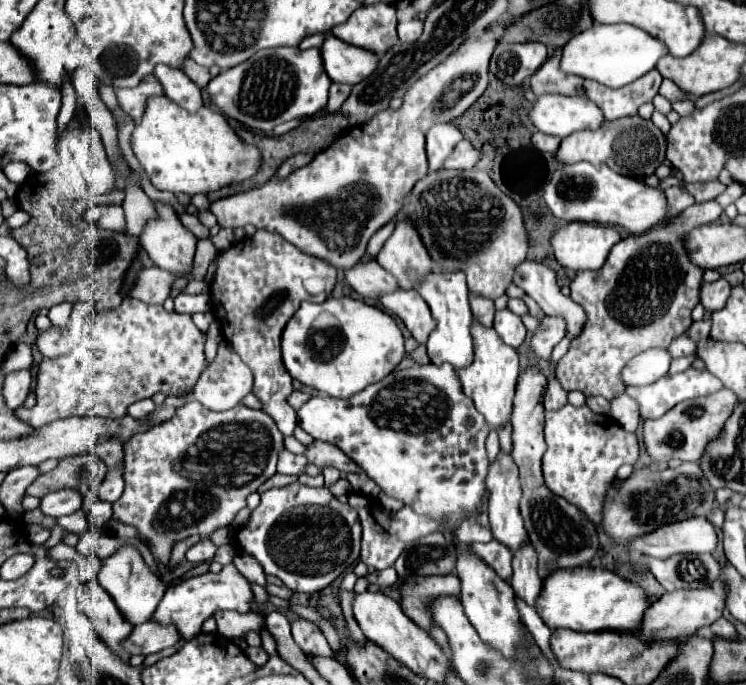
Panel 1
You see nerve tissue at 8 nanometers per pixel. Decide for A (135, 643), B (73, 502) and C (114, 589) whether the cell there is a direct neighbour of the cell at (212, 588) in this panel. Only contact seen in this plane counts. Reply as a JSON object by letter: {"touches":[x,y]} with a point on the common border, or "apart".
{"A":{"touches":[166,626]},"B":"apart","C":{"touches":[158,602]}}

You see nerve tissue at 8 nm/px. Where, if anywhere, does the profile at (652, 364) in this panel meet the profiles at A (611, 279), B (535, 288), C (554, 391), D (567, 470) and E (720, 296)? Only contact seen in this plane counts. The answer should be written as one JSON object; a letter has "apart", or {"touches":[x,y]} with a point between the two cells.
{"A":{"touches":[637,355]},"B":"apart","C":"apart","D":"apart","E":"apart"}

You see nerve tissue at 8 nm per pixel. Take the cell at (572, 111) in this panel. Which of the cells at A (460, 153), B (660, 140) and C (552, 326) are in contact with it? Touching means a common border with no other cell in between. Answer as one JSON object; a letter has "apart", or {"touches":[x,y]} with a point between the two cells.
{"A":"apart","B":{"touches":[583,129]},"C":"apart"}

